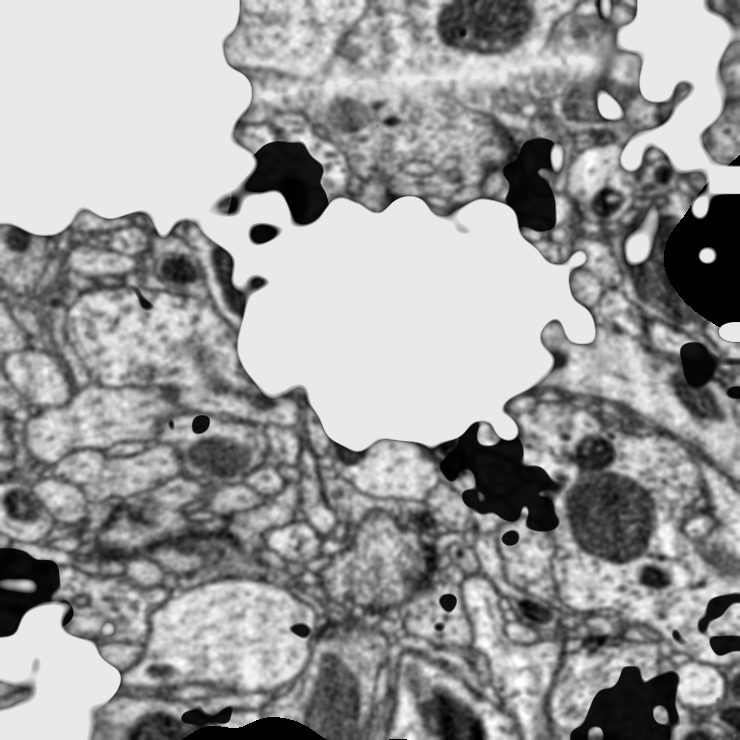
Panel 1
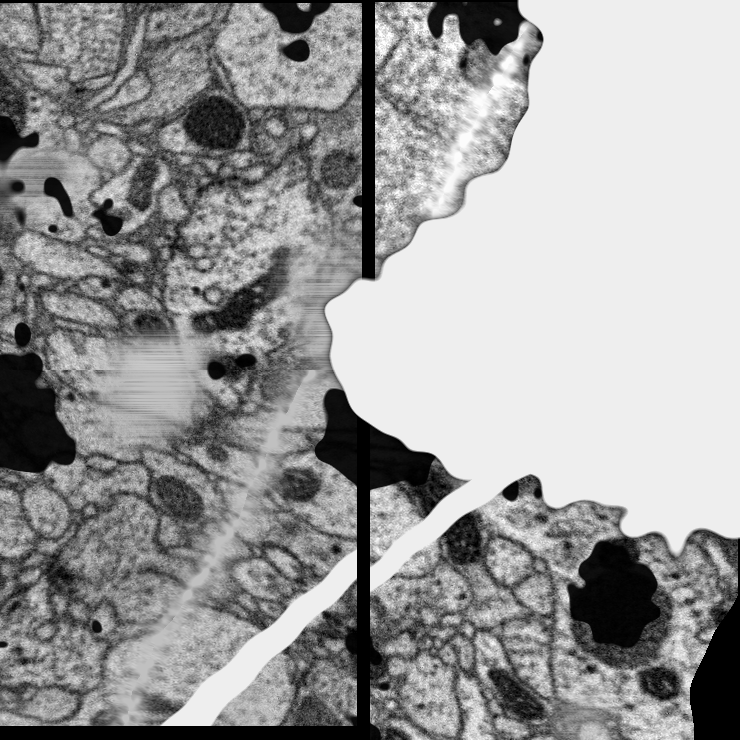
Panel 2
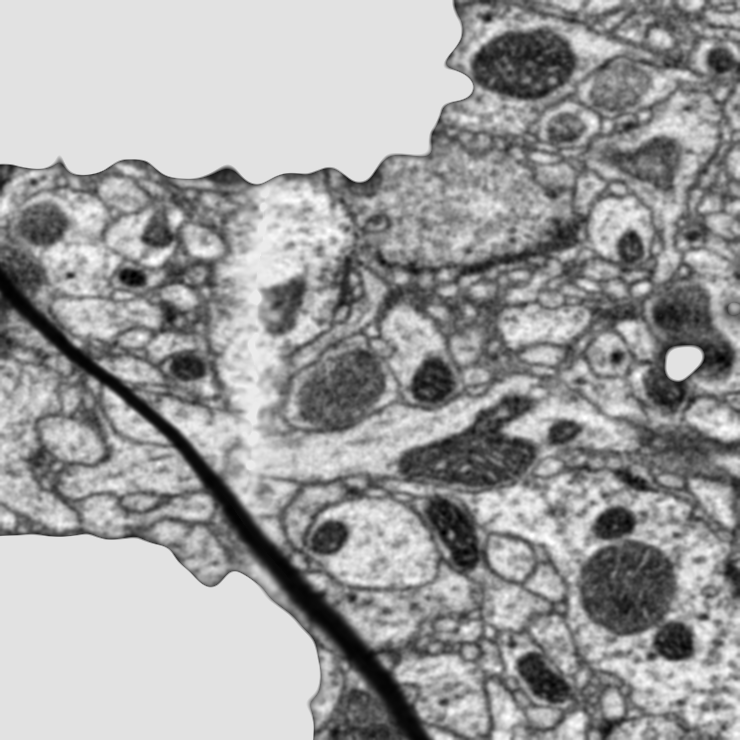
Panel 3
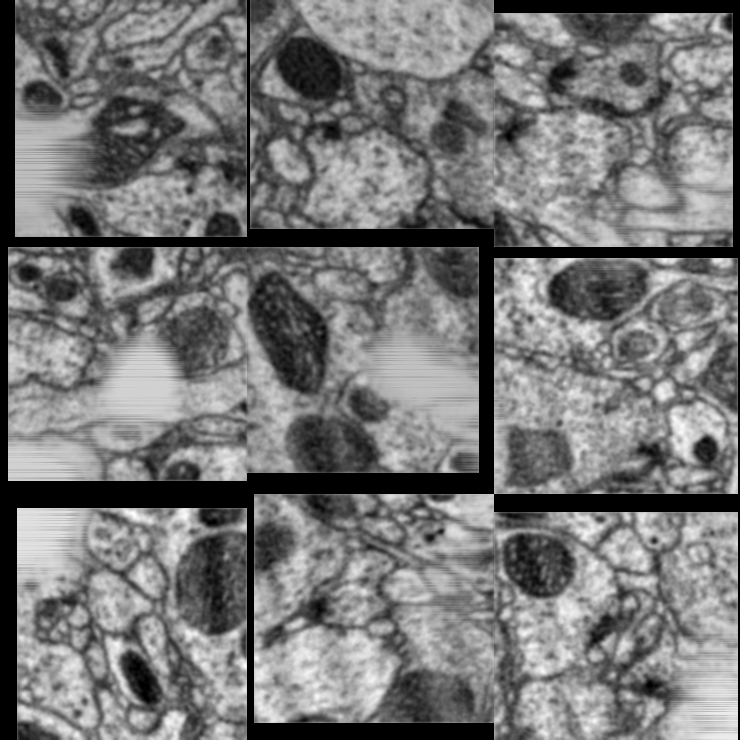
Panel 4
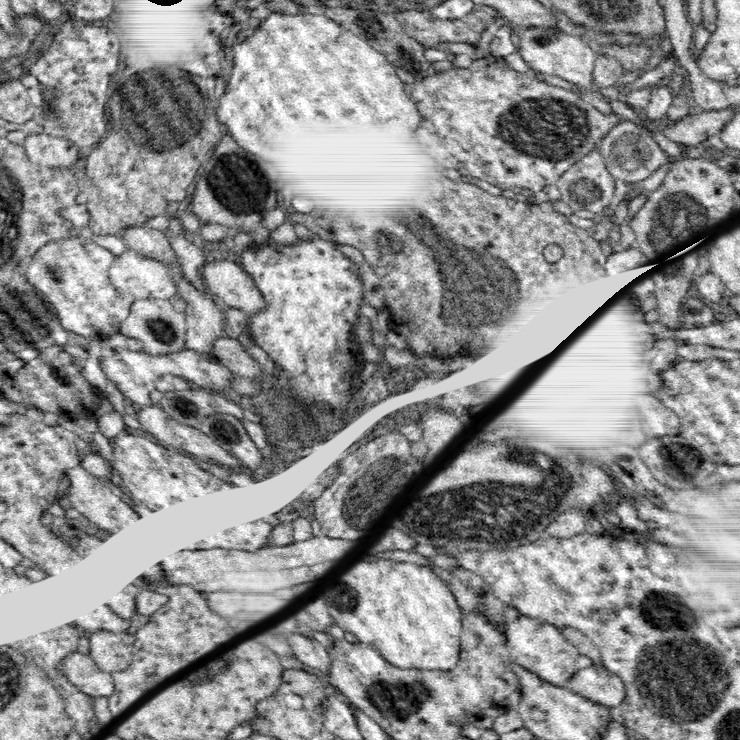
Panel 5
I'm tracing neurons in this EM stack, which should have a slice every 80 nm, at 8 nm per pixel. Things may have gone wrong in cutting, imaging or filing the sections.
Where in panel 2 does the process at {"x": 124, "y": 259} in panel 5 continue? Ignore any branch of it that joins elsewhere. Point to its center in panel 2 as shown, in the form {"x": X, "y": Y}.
{"x": 128, "y": 198}

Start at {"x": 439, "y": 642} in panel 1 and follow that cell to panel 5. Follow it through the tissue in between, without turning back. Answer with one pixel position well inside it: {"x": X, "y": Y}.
{"x": 423, "y": 711}

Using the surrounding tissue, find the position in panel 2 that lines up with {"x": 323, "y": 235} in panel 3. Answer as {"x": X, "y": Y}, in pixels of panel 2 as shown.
{"x": 296, "y": 240}

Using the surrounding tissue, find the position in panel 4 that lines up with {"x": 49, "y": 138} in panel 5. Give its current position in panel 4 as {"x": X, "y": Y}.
{"x": 342, "y": 275}

